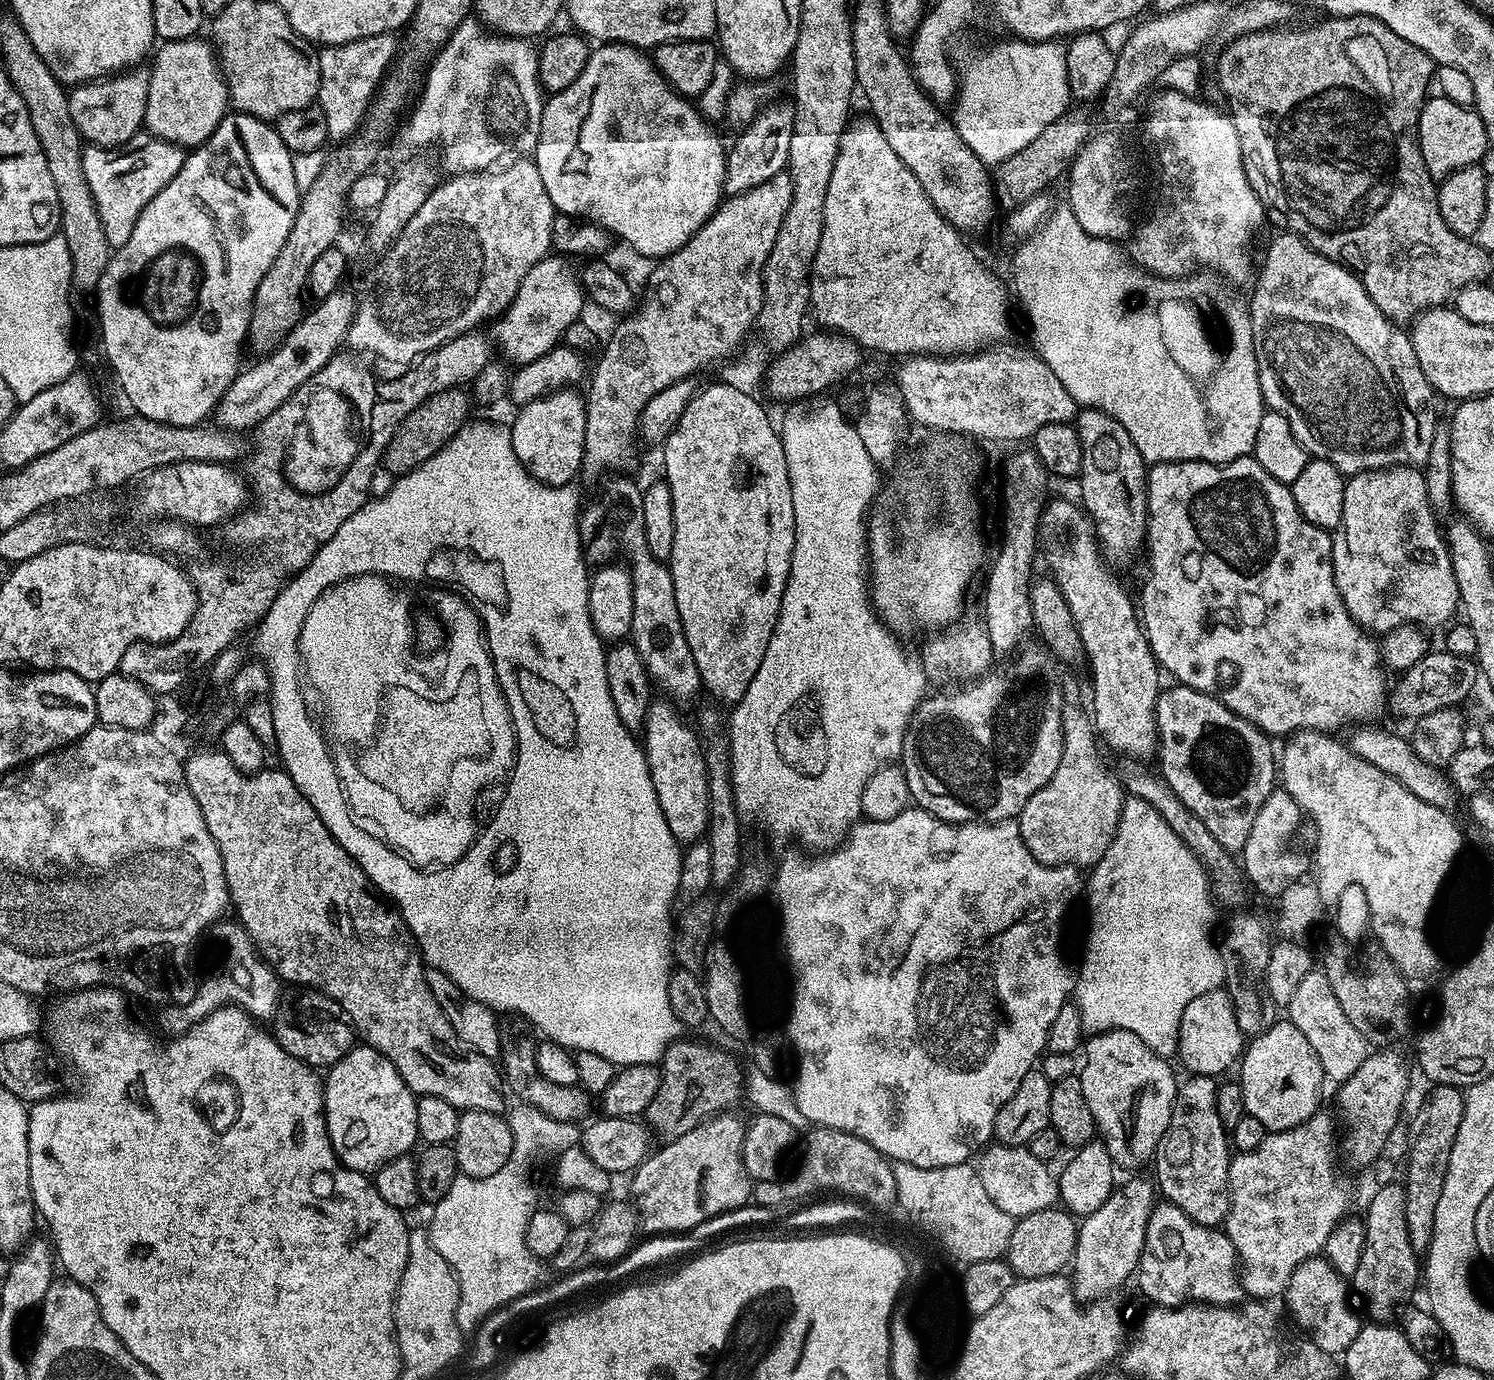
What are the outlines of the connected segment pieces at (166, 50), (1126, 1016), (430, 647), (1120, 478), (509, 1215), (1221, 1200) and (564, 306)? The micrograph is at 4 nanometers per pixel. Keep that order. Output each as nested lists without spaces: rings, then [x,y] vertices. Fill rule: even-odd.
[[[193,38],[191,40],[163,41],[153,55],[154,64],[148,72],[148,93],[146,94],[143,127],[158,139],[171,144],[179,144],[185,150],[205,144],[230,108],[228,86],[220,74],[215,53],[205,41],[202,43],[199,40]]]
[[[1128,796],[1120,811],[1116,837],[1110,842],[1102,859],[1092,865],[1090,875],[1092,877],[1086,880],[1086,888],[1088,884],[1088,941],[1084,944],[1084,961],[1081,962],[1080,972],[1078,968],[1078,975],[1074,980],[1074,1003],[1080,1012],[1083,1031],[1088,1034],[1099,1034],[1115,1028],[1130,1030],[1138,1034],[1138,1038],[1142,1038],[1142,1042],[1150,1046],[1159,1056],[1175,1057],[1182,1010],[1186,1010],[1186,1006],[1190,1006],[1194,998],[1199,998],[1207,992],[1217,991],[1224,983],[1222,954],[1217,941],[1215,939],[1212,941],[1212,919],[1216,916],[1217,905],[1210,899],[1208,874],[1200,865],[1199,858],[1184,845],[1182,838],[1178,838],[1178,834],[1174,834],[1174,830],[1170,830],[1170,826],[1166,826],[1162,814],[1158,814],[1158,810],[1154,810],[1150,802],[1142,802],[1142,798],[1137,796]]]
[[[375,574],[350,576],[347,580],[331,584],[320,595],[318,602],[310,606],[306,614],[306,622],[302,622],[299,660],[307,687],[309,689],[312,687],[316,691],[317,698],[320,699],[320,708],[324,711],[324,724],[322,720],[324,741],[328,744],[328,753],[332,755],[340,786],[344,790],[344,797],[348,800],[348,808],[352,815],[357,821],[371,825],[385,844],[395,848],[413,864],[447,866],[465,856],[478,835],[476,803],[479,802],[480,795],[491,784],[498,783],[500,779],[501,783],[509,775],[516,754],[516,732],[512,729],[512,716],[508,712],[504,692],[500,689],[496,668],[492,665],[492,656],[488,652],[480,615],[477,614],[475,607],[463,595],[452,590],[424,586],[421,587],[424,589],[419,592],[416,589],[419,587],[412,586],[409,587],[412,589],[407,592],[404,588],[407,587],[397,586],[387,576]]]
[[[1096,408],[1083,409],[1077,415],[1074,427],[1082,442],[1082,466],[1078,477],[1079,503],[1092,521],[1094,536],[1103,555],[1113,565],[1116,563],[1118,567],[1124,568],[1127,564],[1134,563],[1139,556],[1141,559],[1148,539],[1148,468],[1146,462],[1142,454],[1138,454],[1138,446],[1134,446],[1134,438],[1130,438],[1130,434],[1126,434],[1124,427],[1105,412],[1100,412]]]
[[[527,1102],[517,1105],[506,1116],[512,1131],[512,1149],[506,1166],[490,1178],[456,1175],[450,1190],[435,1201],[432,1225],[426,1228],[434,1250],[450,1262],[458,1278],[460,1305],[456,1321],[464,1334],[479,1327],[482,1320],[504,1303],[537,1287],[542,1264],[526,1246],[526,1222],[530,1222],[538,1207],[532,1167],[543,1156],[555,1158],[580,1143],[579,1123],[550,1118]]]
[[[1189,1075],[1188,1081],[1181,1083],[1176,1090],[1176,1101],[1170,1114],[1170,1126],[1166,1126],[1166,1134],[1160,1139],[1154,1157],[1154,1184],[1167,1203],[1178,1206],[1194,1222],[1204,1228],[1216,1228],[1223,1225],[1228,1215],[1228,1165],[1230,1163],[1230,1136],[1218,1118],[1216,1105],[1217,1081],[1210,1076]]]
[[[549,254],[539,260],[530,274],[522,278],[518,294],[514,294],[508,307],[495,321],[496,344],[512,366],[521,366],[541,358],[563,341],[564,331],[571,324],[581,319],[580,311],[586,305],[586,293],[580,286],[577,273],[568,269],[567,262],[567,259],[556,254]]]

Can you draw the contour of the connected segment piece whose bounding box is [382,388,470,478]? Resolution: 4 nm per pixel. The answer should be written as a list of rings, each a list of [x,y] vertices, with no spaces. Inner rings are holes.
[[[447,388],[445,392],[434,394],[428,400],[421,402],[414,410],[410,410],[410,414],[402,418],[402,422],[393,428],[391,436],[388,437],[388,445],[385,446],[382,457],[383,471],[385,468],[390,474],[389,477],[399,478],[407,472],[413,472],[421,464],[425,464],[431,456],[438,454],[438,450],[442,450],[442,446],[450,442],[450,438],[454,438],[454,434],[458,434],[460,428],[464,427],[469,419],[468,406],[470,407],[470,396],[467,391],[460,388]]]

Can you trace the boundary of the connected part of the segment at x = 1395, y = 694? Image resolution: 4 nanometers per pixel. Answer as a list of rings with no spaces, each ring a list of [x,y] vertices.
[[[1445,650],[1429,651],[1414,666],[1410,666],[1395,681],[1390,692],[1390,704],[1404,716],[1409,716],[1412,722],[1418,721],[1426,714],[1431,714],[1443,708],[1463,705],[1463,700],[1472,692],[1476,680],[1478,684],[1478,664],[1475,659],[1466,656],[1456,656]]]

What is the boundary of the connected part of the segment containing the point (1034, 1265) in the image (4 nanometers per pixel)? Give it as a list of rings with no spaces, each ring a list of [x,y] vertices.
[[[1053,1206],[1044,1211],[1035,1211],[1016,1220],[1004,1258],[1013,1275],[1019,1279],[1059,1275],[1067,1269],[1076,1252],[1078,1232],[1077,1219],[1064,1208]]]

